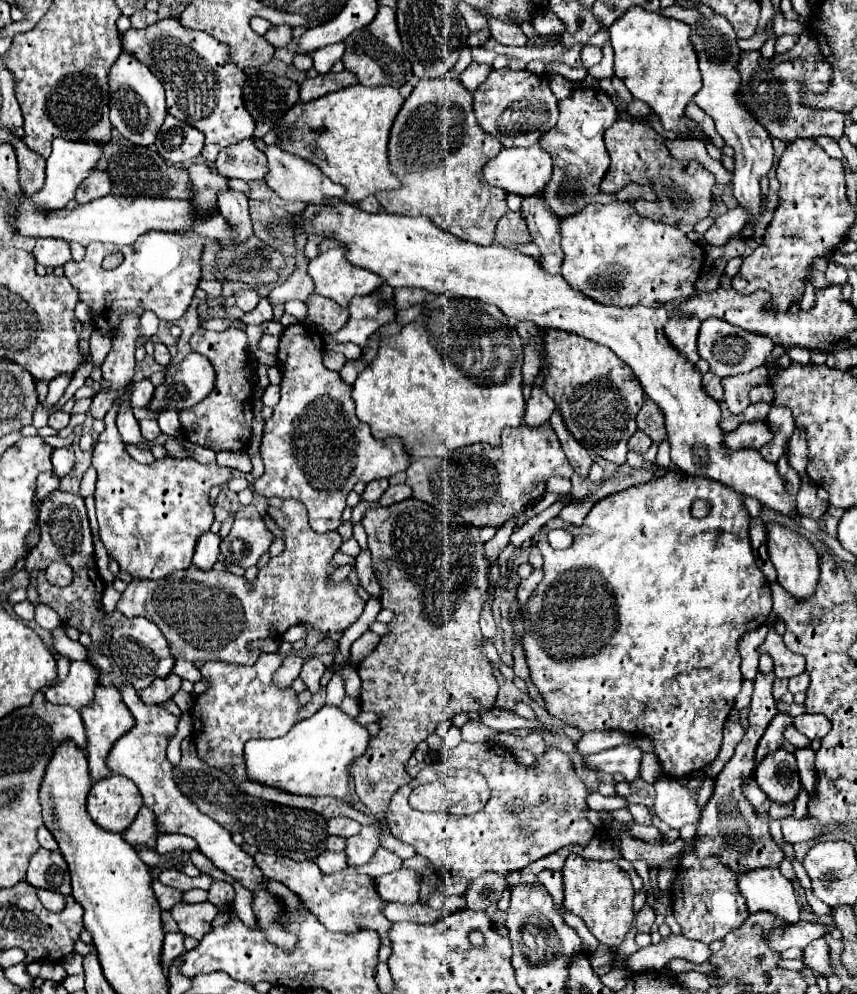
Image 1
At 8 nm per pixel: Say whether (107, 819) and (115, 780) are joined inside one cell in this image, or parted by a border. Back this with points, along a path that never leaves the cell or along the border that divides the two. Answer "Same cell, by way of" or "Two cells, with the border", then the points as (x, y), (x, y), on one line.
Same cell, by way of (110, 815), (121, 811), (125, 797)

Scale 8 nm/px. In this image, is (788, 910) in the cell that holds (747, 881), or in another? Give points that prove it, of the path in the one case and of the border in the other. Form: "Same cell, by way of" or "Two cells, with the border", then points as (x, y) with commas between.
Same cell, by way of (767, 891)

